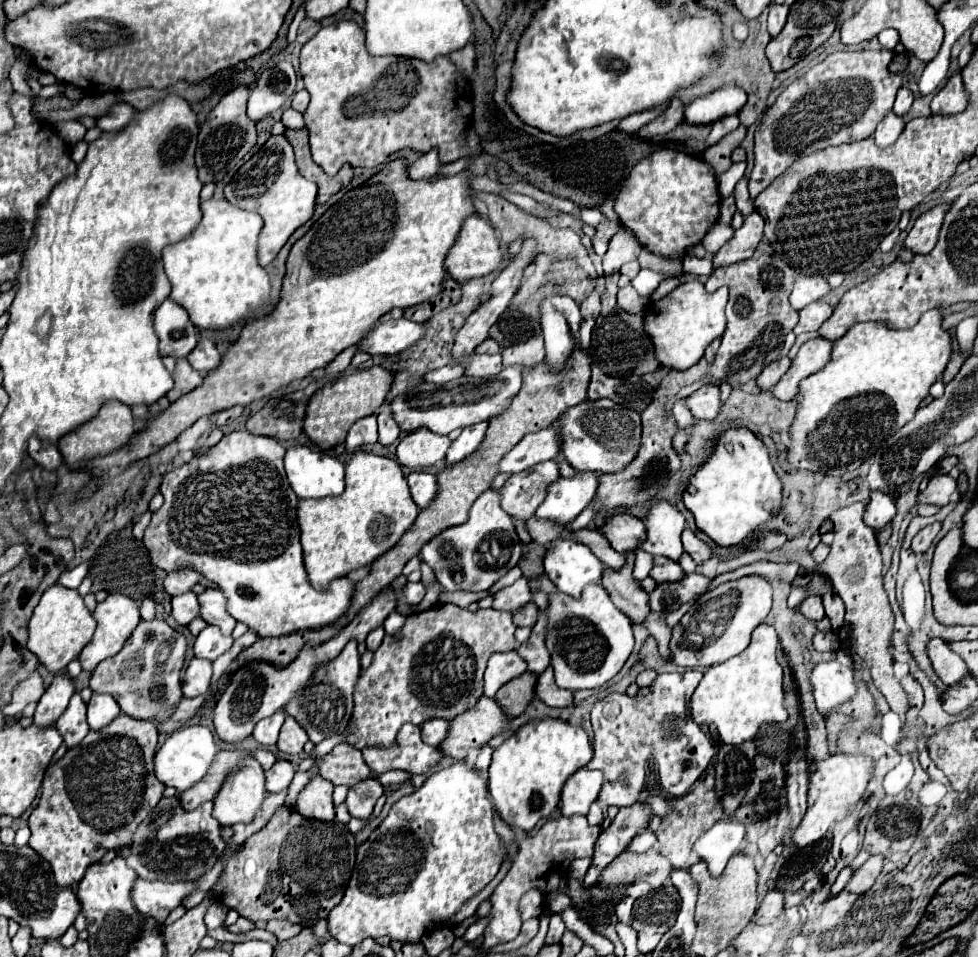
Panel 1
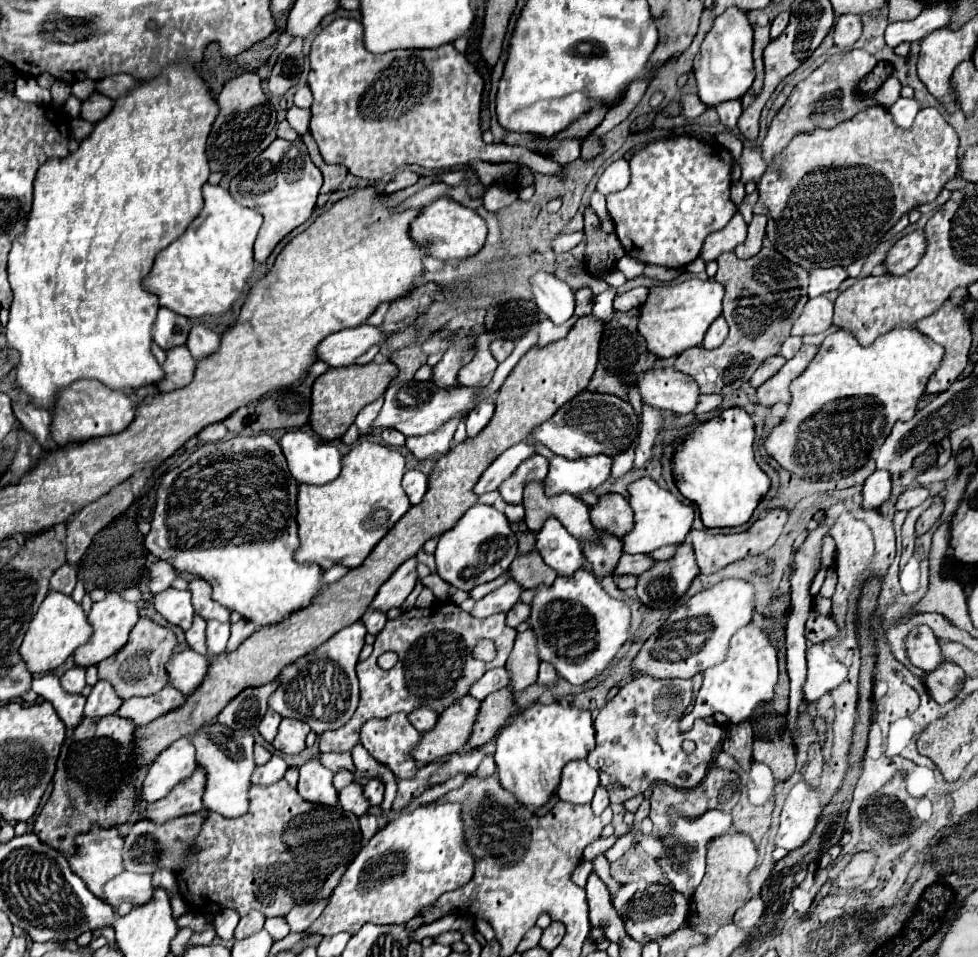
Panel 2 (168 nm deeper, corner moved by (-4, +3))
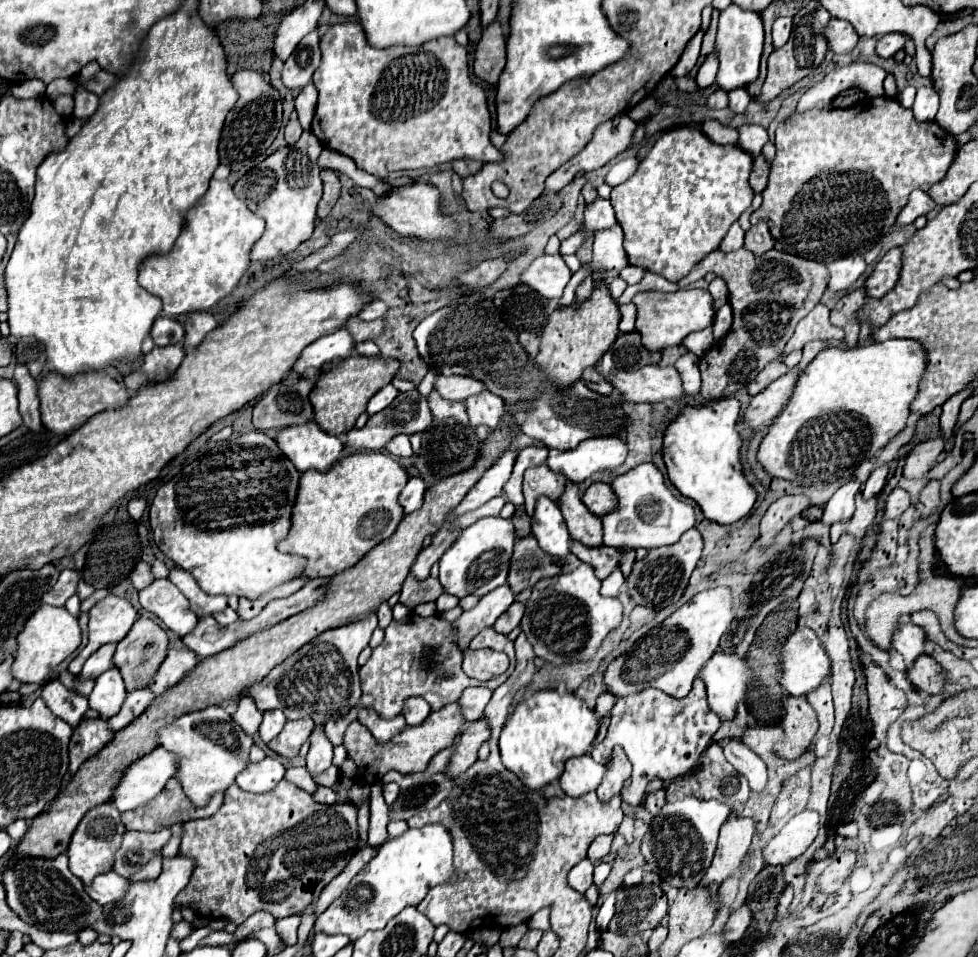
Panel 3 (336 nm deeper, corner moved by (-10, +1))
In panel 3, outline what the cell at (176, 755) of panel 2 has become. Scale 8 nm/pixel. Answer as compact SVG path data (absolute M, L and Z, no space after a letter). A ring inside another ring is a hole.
M157 748L141 760L133 762L125 776L121 778L113 804L119 812L135 810L139 806L149 804L157 794L161 794L167 780L177 774L177 758L173 752L165 748Z

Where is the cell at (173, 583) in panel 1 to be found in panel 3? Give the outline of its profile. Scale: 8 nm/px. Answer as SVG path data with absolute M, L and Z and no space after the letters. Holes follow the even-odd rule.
M139 562L135 566L135 570L131 572L131 582L137 590L143 590L145 586L149 586L149 582L153 582L155 576L153 576L153 570L151 570L151 564L147 562Z

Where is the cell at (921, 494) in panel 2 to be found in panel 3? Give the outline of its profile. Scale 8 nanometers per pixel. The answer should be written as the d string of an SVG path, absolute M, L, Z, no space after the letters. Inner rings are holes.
M895 488L895 490L887 496L885 518L897 518L897 516L901 516L909 506L911 506L911 496L909 496L909 492L903 490L903 488Z

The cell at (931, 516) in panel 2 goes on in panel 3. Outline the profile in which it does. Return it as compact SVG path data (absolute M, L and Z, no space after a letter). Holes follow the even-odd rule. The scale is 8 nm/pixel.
M931 480L923 492L921 492L921 500L917 504L917 512L921 518L929 518L931 512L941 504L941 498L939 498L939 482L937 480Z

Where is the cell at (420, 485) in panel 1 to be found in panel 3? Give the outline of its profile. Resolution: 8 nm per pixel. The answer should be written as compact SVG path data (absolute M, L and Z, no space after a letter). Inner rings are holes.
M413 476L413 478L409 478L409 482L405 484L405 488L403 488L401 496L399 496L399 502L401 502L405 514L415 512L415 510L421 508L425 490L427 490L427 484L425 484L425 480L423 480L421 476Z

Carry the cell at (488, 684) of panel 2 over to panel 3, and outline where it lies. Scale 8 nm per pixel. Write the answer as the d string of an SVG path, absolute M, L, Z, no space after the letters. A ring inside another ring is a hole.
M475 686L475 688L467 688L461 698L459 698L459 704L463 708L463 714L465 714L465 720L479 720L485 712L485 706L489 704L493 696L493 690L489 690L487 686Z

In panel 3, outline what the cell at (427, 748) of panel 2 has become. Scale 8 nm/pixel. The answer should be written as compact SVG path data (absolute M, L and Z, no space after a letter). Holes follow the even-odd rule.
M453 702L437 712L431 712L423 724L405 728L401 734L397 734L391 742L385 742L385 744L375 742L371 732L365 726L361 726L361 722L353 722L345 732L343 744L347 746L349 758L353 758L361 770L373 774L379 780L389 770L397 770L401 774L423 772L437 752L455 744L455 738L463 732L463 726L465 726L465 718L461 718L461 706L459 702Z

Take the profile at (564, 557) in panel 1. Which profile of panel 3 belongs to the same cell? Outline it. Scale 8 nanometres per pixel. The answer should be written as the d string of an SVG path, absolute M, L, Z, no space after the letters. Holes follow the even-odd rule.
M545 496L537 500L537 508L531 518L531 530L541 550L547 554L565 558L571 552L571 534L565 526L565 518L559 506L553 500Z

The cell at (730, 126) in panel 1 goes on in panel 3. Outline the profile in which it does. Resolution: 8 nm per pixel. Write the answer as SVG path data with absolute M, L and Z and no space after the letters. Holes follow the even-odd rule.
M737 88L737 90L729 92L729 108L735 114L741 114L747 108L749 100L751 100L751 96L749 96L749 92L745 88Z

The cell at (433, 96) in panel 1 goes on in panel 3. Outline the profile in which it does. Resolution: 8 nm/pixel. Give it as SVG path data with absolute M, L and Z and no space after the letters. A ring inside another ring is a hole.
M343 22L343 24L335 24L327 30L327 34L321 38L321 64L313 74L313 84L319 92L319 102L317 102L317 112L315 112L315 120L313 120L313 134L321 140L321 144L329 150L341 152L349 158L355 160L357 168L373 174L379 180L385 180L391 172L395 170L419 170L419 168L433 168L439 164L449 164L453 160L481 160L481 162L499 162L503 160L503 152L499 148L495 148L489 140L491 134L491 118L489 118L489 110L487 110L487 100L485 100L485 90L471 82L469 78L469 66L467 66L467 50L463 46L459 46L455 42L455 38L437 38L433 42L427 42L423 46L391 46L385 50L377 50L373 46L367 44L365 32L361 30L361 24L357 22Z

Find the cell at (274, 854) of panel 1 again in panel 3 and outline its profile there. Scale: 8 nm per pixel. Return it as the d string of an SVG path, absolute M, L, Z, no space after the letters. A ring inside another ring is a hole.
M281 780L273 790L263 794L245 792L231 786L217 814L201 820L183 822L179 856L195 862L193 874L175 904L189 906L201 918L229 918L235 924L245 922L257 910L265 910L275 918L301 914L317 894L345 870L355 850L359 850L357 806L353 804L319 804L305 790Z

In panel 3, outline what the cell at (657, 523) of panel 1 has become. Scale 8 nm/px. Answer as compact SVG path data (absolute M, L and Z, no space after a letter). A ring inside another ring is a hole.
M639 464L623 476L611 482L613 492L619 498L615 512L601 518L605 546L615 548L643 548L653 550L661 546L675 544L687 530L695 526L695 510L691 504L681 502L665 486L665 478L655 464Z

